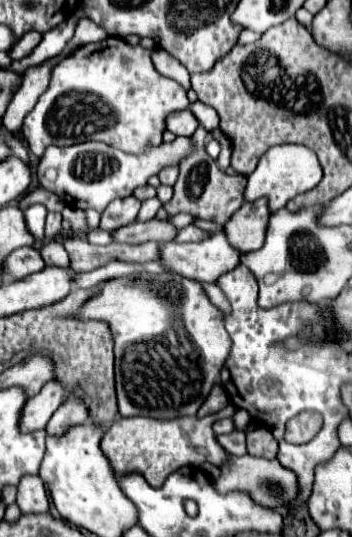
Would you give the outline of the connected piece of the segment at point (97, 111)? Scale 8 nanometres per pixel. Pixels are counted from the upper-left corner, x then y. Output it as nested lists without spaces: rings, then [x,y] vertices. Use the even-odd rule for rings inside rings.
[[[109,36],[103,42],[77,48],[51,70],[47,90],[25,116],[23,138],[37,158],[51,144],[71,146],[85,140],[99,140],[137,154],[147,146],[159,146],[165,132],[165,116],[187,106],[185,90],[155,70],[149,50]]]

